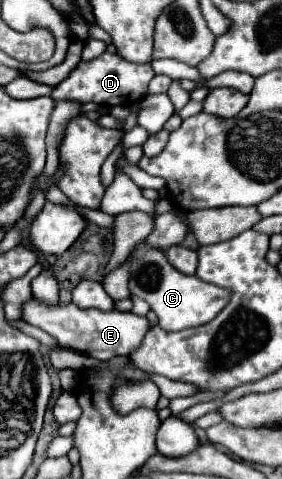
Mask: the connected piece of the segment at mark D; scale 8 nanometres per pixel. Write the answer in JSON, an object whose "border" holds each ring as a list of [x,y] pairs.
{"border":[[[102,53],[94,61],[78,65],[58,87],[54,87],[50,97],[54,101],[80,101],[80,103],[92,101],[92,103],[106,105],[106,107],[114,107],[114,105],[122,105],[122,103],[132,105],[132,103],[144,99],[152,77],[154,77],[154,71],[152,71],[150,63],[138,65],[138,63],[124,61],[120,55],[114,55],[114,53]]]}

